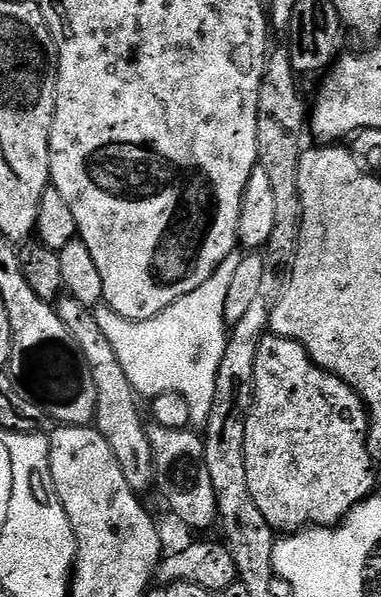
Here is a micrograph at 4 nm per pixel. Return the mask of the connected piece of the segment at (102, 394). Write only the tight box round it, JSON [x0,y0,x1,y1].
[55,296,155,492]

